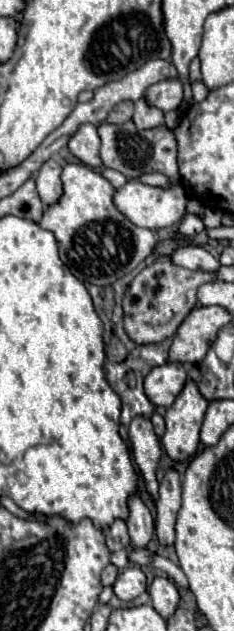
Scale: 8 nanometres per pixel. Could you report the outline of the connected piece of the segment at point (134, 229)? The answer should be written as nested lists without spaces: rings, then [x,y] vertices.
[[[67,164],[61,172],[61,182],[63,182],[63,196],[51,204],[45,206],[47,210],[43,212],[43,218],[39,220],[39,226],[45,230],[51,230],[59,242],[59,256],[63,264],[77,276],[81,282],[87,284],[97,284],[97,286],[109,286],[115,280],[123,278],[125,274],[133,272],[155,248],[155,234],[147,228],[139,228],[133,222],[129,222],[115,206],[113,206],[113,192],[115,188],[93,168],[85,164]]]

